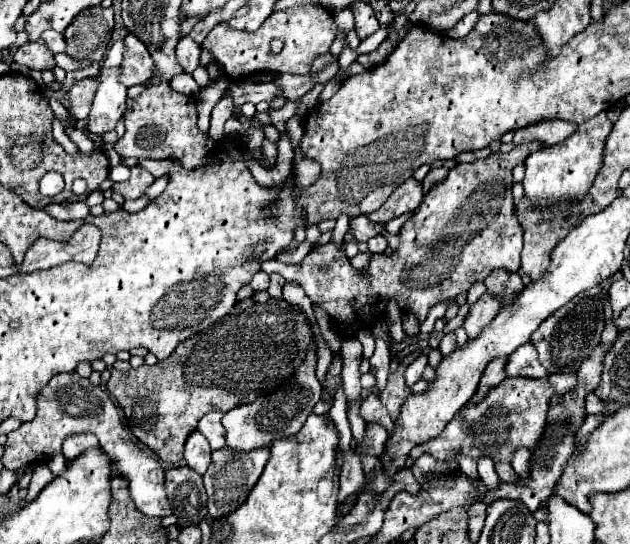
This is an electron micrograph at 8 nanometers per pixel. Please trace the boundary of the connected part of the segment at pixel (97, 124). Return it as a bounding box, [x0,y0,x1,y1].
[87,67,127,133]

